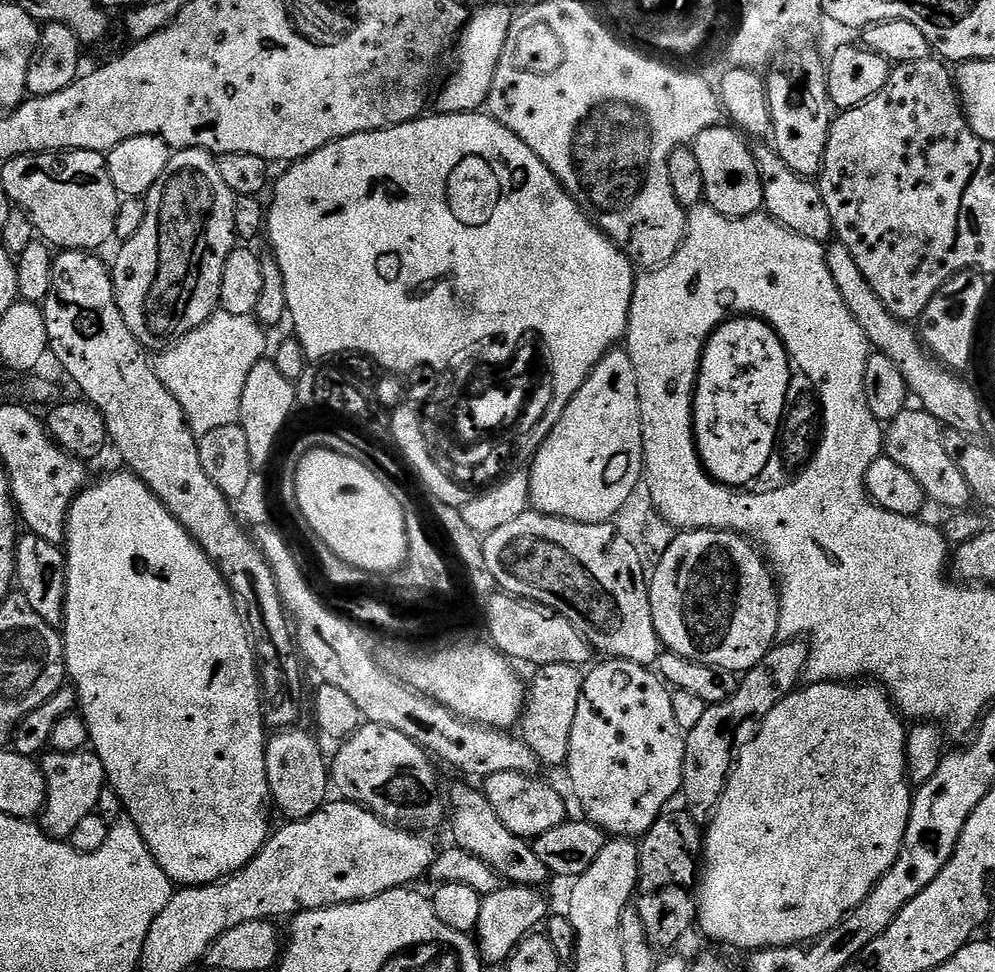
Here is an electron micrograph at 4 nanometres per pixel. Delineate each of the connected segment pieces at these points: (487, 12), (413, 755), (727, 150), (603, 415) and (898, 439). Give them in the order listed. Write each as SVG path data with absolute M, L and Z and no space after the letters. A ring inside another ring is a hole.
M488 4L476 12L471 13L464 29L460 34L460 38L456 43L456 55L458 54L458 62L456 64L456 73L448 80L448 85L444 89L439 89L438 100L440 96L441 113L449 112L478 112L487 105L488 95L493 88L494 70L497 69L497 63L500 61L502 50L505 48L506 38L512 29L514 12L502 4Z
M364 722L337 748L336 757L330 760L330 784L339 799L363 804L389 824L409 830L436 828L443 820L445 823L445 805L441 797L436 797L437 765L418 742L390 730L390 726Z
M724 127L702 130L691 145L702 170L705 201L723 216L755 216L764 207L764 187L756 157L753 149L748 149L749 141L735 127Z
M613 350L603 356L594 366L594 370L586 378L586 382L574 394L569 404L563 405L562 411L556 416L554 430L542 442L542 446L530 461L528 472L528 499L535 511L543 512L545 516L561 516L564 520L576 520L580 524L607 524L615 521L619 512L625 511L626 505L632 499L632 491L641 487L644 476L644 439L642 438L642 418L640 417L640 403L638 402L638 374L634 374L634 362L630 362L627 351Z
M908 406L893 420L887 421L882 452L914 476L914 482L918 482L931 503L947 510L964 510L968 503L973 503L974 497L966 486L966 478L962 478L955 455L944 445L944 435L946 432L939 420L919 406Z

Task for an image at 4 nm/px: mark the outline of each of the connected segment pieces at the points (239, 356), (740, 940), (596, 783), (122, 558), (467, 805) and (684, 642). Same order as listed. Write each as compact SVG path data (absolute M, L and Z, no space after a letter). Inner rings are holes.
M215 311L212 317L194 331L181 336L171 348L165 348L155 357L154 367L162 386L178 398L182 406L184 416L188 420L188 426L192 429L193 436L199 438L210 434L210 430L218 430L218 426L230 426L240 419L240 407L242 406L242 390L246 388L246 378L250 378L250 370L265 359L268 348L266 329L255 315L239 316L238 314L226 314Z
M812 682L807 686L809 688L804 688L805 686L797 687L796 691L791 692L785 700L778 702L778 706L774 706L774 710L770 710L770 714L766 714L764 719L759 721L757 728L760 729L741 748L738 748L734 756L734 763L728 774L728 784L725 786L720 799L720 805L714 809L707 821L706 831L702 836L702 867L698 872L698 928L701 928L716 944L729 944L732 948L759 950L762 948L789 948L791 944L806 944L814 941L822 934L829 932L830 929L837 928L848 913L856 911L858 905L870 894L870 890L874 890L876 883L891 870L900 853L902 838L906 834L906 826L910 822L910 810L912 809L912 797L914 795L913 785L908 778L908 759L906 758L906 742L904 741L906 724L901 713L894 707L887 691L872 682L829 682L827 684Z
M605 659L604 664L600 664L591 673L590 671L584 677L582 686L582 698L578 698L578 714L574 718L574 730L570 730L570 754L566 765L568 780L572 783L572 792L576 795L576 800L580 803L583 815L589 824L596 825L601 832L609 837L627 837L643 838L654 826L654 822L659 816L663 816L668 804L672 799L681 795L684 783L682 782L682 770L684 769L684 742L685 733L680 731L678 722L674 722L674 706L672 705L672 692L669 685L665 684L663 679L651 667L635 664L629 660Z
M121 470L102 477L94 484L76 495L74 502L68 505L68 516L64 520L64 671L76 689L78 715L86 724L91 751L102 762L107 787L116 792L127 819L138 826L138 834L142 834L142 842L146 842L158 866L162 866L176 886L199 888L201 884L214 884L231 876L239 868L245 868L260 853L270 835L270 797L264 753L266 721L258 661L250 629L216 563L200 549L190 533L168 513L162 501L141 480L127 470Z
M468 784L454 785L448 792L448 800L446 796L446 804L450 809L452 836L456 839L453 840L455 847L476 855L496 872L501 881L507 882L509 885L540 886L543 885L544 879L549 879L550 874L546 870L546 866L542 866L542 862L538 862L538 854L534 854L531 843L525 837L516 836L510 830L506 830L506 826L502 826L502 818L498 818L498 814L494 814L494 806L490 806L490 802L479 787L471 788Z
M711 528L681 531L670 542L670 550L651 569L648 597L661 645L682 658L743 674L758 666L777 643L780 630L777 581L756 545L736 532L714 532Z

